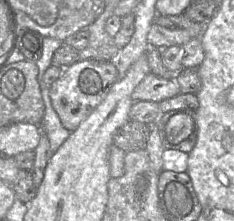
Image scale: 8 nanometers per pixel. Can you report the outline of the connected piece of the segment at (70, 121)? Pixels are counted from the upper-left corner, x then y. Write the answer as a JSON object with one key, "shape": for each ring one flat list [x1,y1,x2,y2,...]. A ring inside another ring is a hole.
{"shape":[[79,60,63,69,63,73,49,88,51,104,63,127,73,132,104,100,112,85,118,81,114,61]]}

